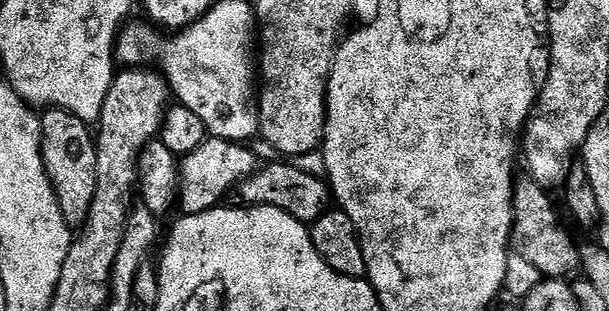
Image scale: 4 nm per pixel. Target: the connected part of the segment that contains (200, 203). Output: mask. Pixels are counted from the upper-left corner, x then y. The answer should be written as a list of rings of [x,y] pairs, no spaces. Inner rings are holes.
[[[209,138],[202,146],[179,161],[180,199],[178,208],[183,215],[193,216],[208,212],[221,203],[228,191],[235,189],[246,176],[258,167],[258,157],[251,147],[243,143]]]

